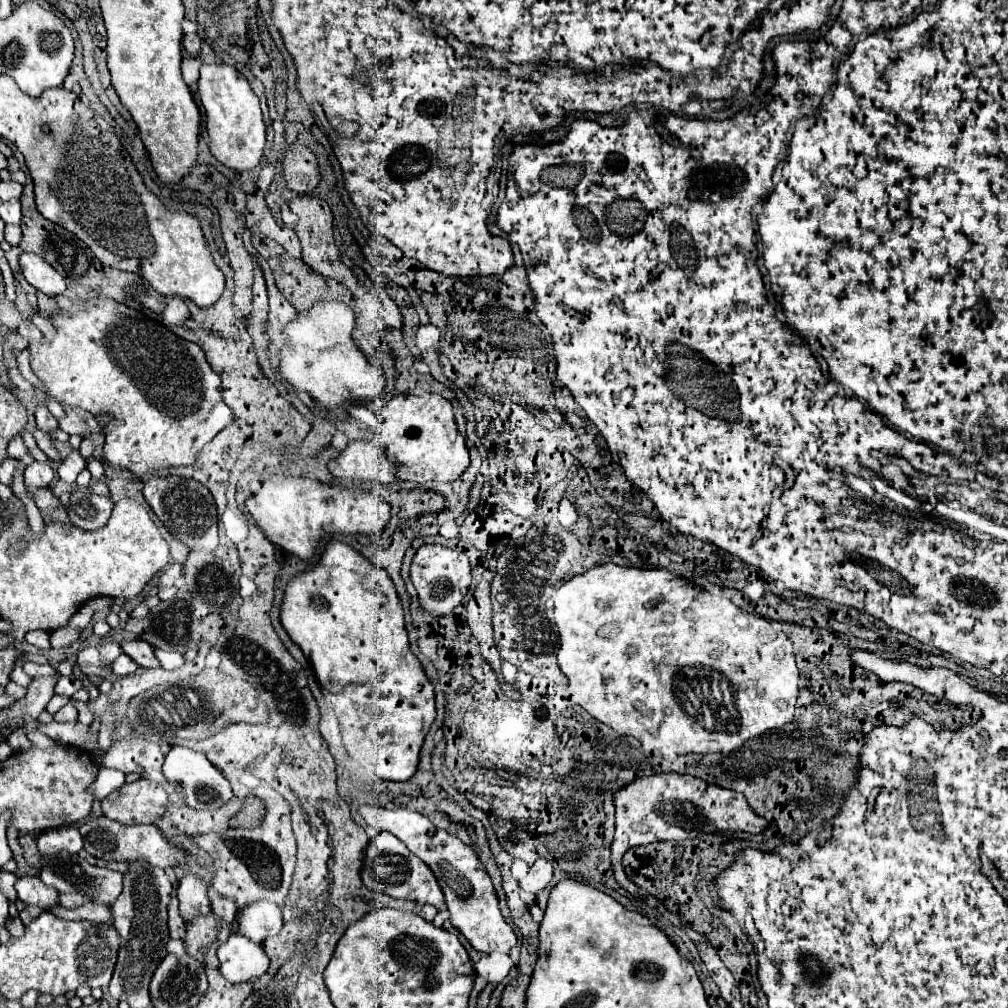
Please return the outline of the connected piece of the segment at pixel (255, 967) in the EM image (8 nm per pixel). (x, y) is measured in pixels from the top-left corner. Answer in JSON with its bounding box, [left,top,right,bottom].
[218,934,268,982]

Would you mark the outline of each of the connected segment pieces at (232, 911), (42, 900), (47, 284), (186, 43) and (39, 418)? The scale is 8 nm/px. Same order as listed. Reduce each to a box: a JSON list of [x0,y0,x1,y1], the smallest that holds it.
[[212,896,238,924],[16,876,58,910],[20,252,66,296],[182,32,202,56],[36,404,58,434]]

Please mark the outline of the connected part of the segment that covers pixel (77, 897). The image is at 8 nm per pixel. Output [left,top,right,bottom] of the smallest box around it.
[60,892,86,908]

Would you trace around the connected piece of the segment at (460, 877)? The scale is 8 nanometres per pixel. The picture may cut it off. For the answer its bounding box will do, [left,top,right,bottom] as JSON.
[358,804,516,954]

